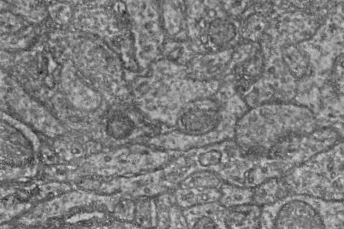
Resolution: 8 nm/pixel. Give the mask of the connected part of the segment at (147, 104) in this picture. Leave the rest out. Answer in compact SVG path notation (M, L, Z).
M161 56L129 83L136 108L150 120L172 129L177 127L179 115L189 102L213 98L221 84L219 78L203 81L192 79L187 73L187 65L178 64Z

